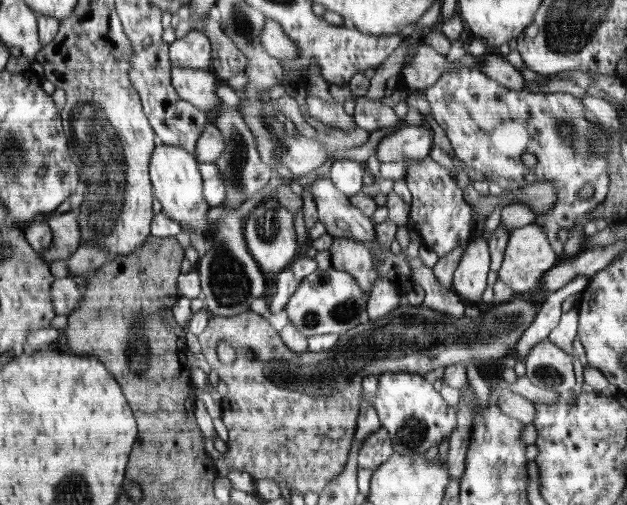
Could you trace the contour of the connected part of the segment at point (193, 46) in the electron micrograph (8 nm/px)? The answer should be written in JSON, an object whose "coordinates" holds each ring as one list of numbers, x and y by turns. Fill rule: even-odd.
{"coordinates":[[191,30,181,39,170,43,170,66,212,72,209,38,201,31]]}

